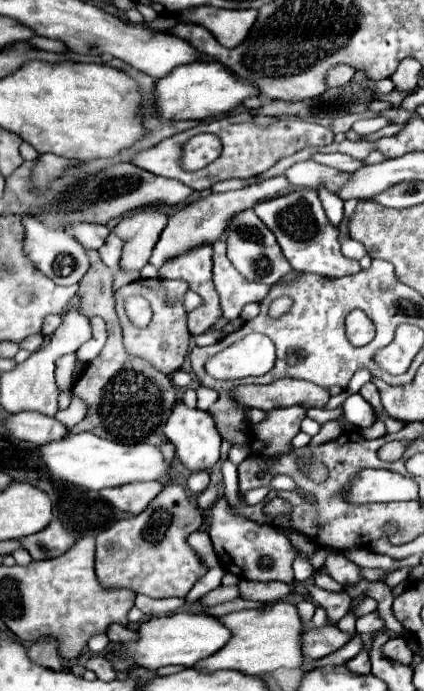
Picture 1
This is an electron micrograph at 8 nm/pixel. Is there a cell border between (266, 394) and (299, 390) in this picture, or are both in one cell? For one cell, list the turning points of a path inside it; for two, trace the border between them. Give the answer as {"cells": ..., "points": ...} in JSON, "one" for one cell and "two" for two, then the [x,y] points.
{"cells":"one","points":[[282,388]]}

